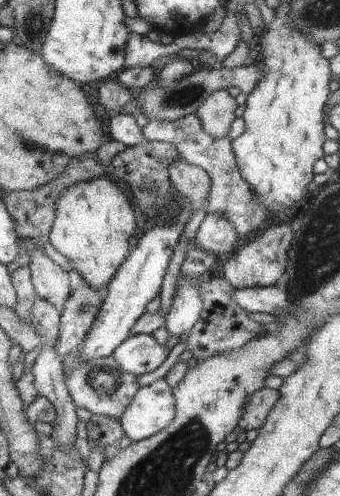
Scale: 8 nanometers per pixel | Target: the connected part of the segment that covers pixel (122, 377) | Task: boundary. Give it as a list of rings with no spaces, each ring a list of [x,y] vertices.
[[[71,352],[62,360],[67,372],[67,389],[73,403],[93,414],[103,414],[119,421],[139,391],[138,375],[123,370],[112,356],[83,362],[78,358],[78,352]]]

